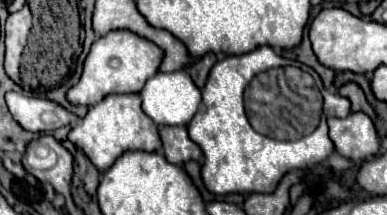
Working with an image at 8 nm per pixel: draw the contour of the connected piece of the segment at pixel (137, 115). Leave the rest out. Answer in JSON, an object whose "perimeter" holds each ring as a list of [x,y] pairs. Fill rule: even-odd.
{"perimeter":[[[107,95],[97,105],[89,107],[87,115],[71,129],[69,141],[85,151],[99,171],[107,171],[125,151],[161,151],[161,137],[157,125],[147,117],[139,105],[139,95]]]}

